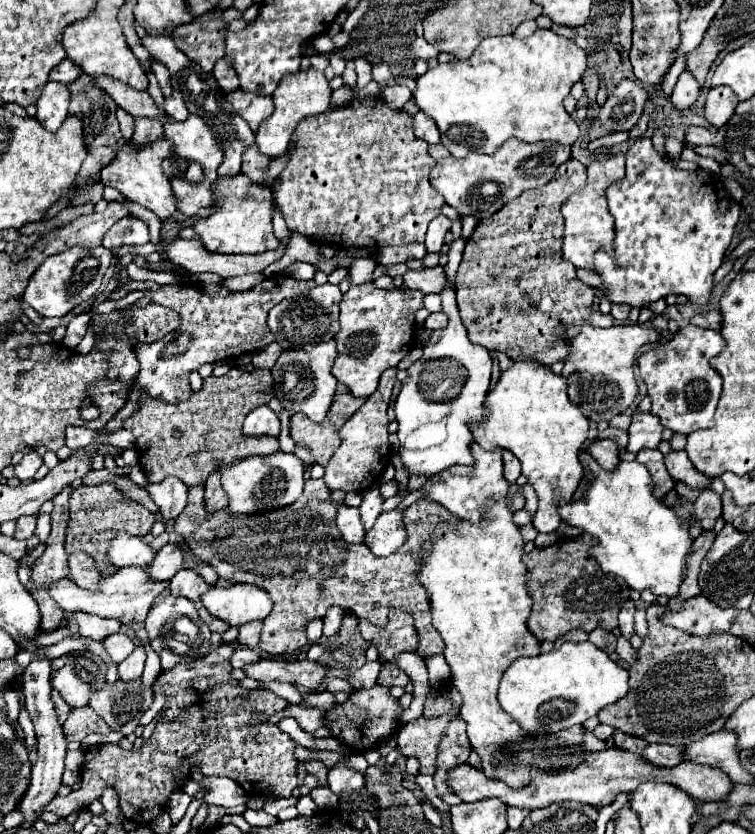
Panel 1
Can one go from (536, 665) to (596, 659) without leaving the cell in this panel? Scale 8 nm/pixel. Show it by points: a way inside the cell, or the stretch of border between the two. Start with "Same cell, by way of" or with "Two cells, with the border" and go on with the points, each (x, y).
Same cell, by way of (585, 655)

